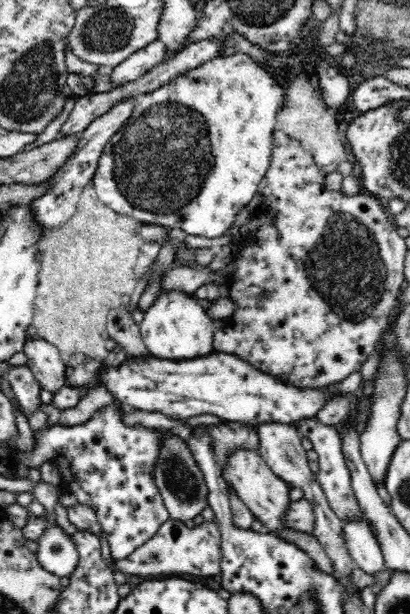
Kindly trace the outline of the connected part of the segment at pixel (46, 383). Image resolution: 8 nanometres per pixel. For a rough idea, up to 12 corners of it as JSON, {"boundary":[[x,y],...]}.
{"boundary":[[35,336],[23,351],[41,388],[56,394],[66,385],[65,360]]}

